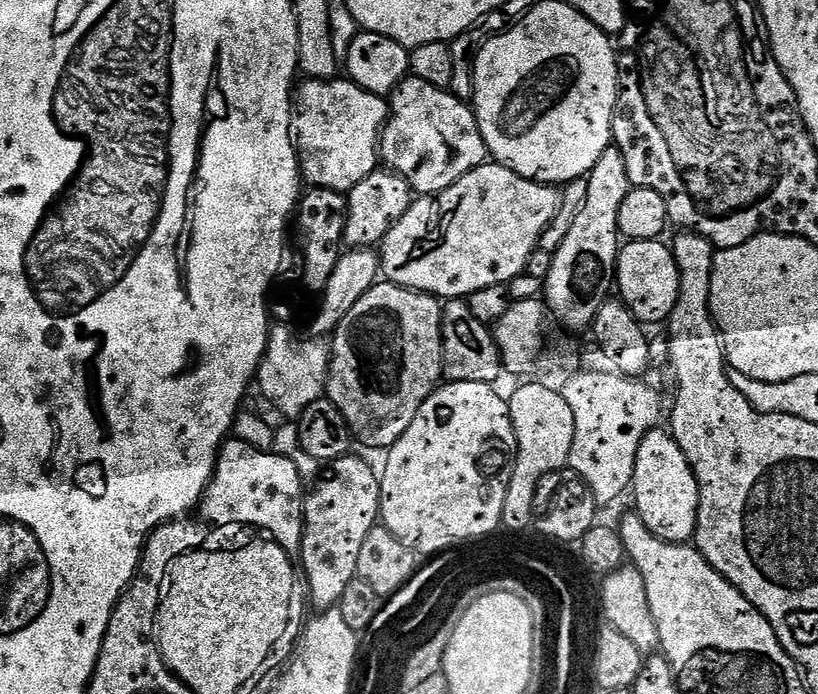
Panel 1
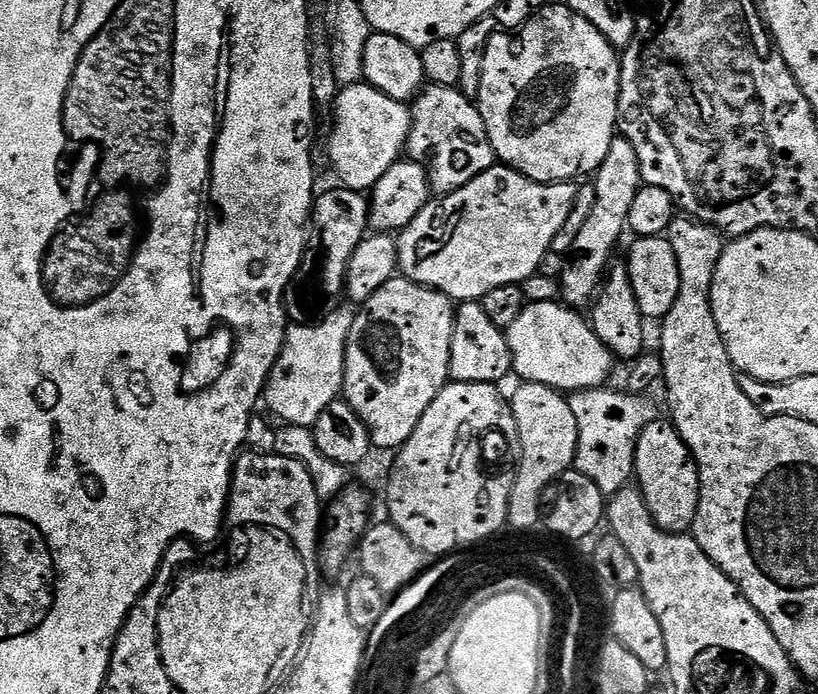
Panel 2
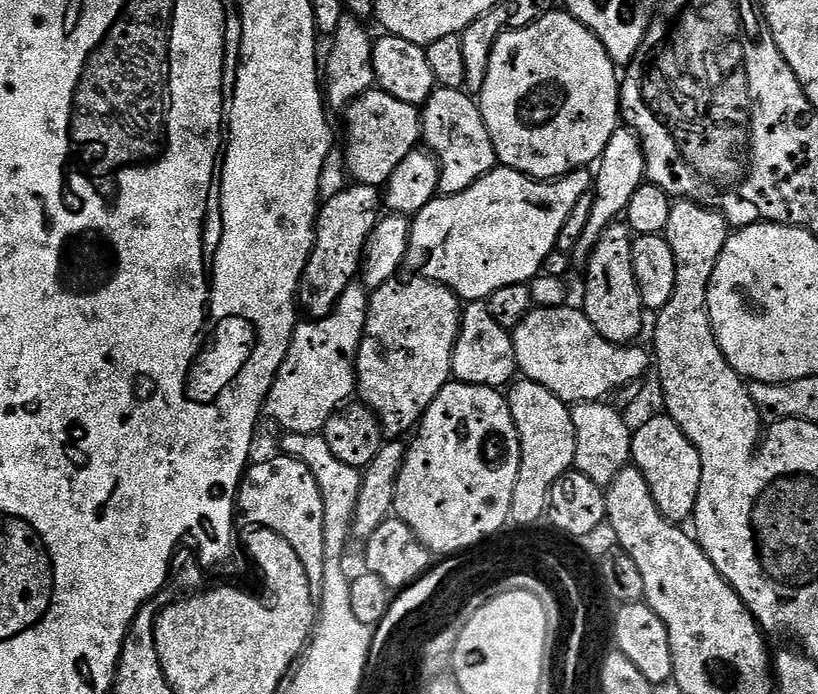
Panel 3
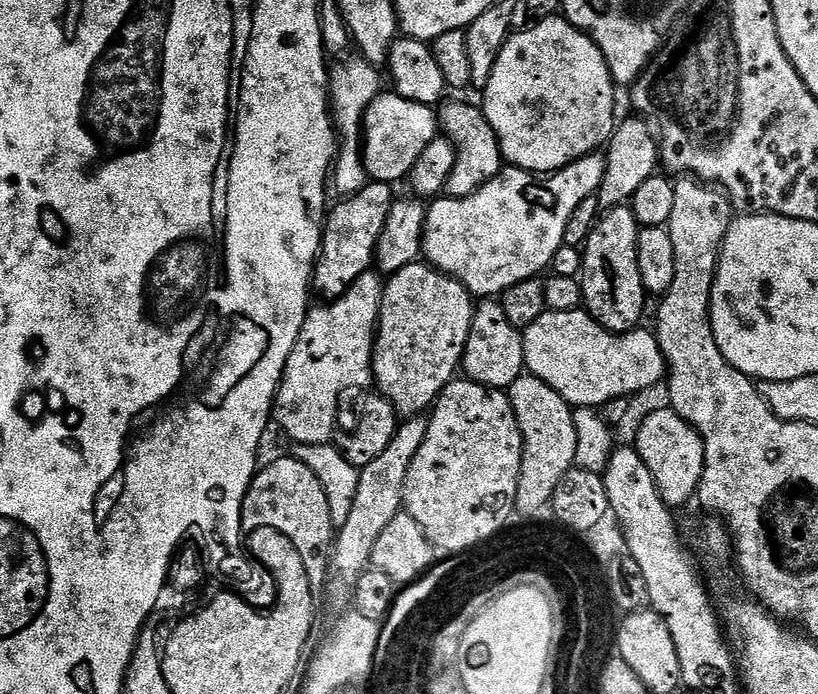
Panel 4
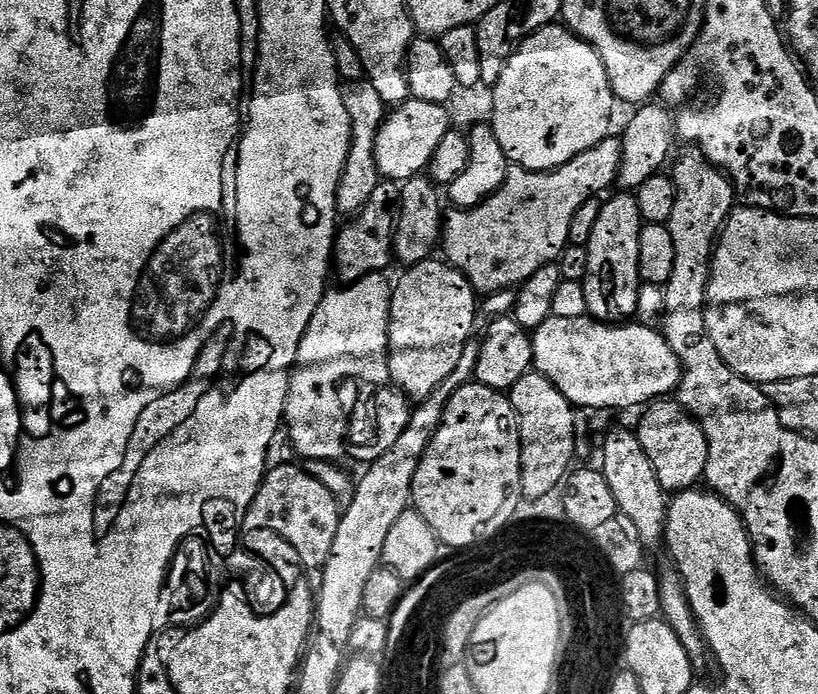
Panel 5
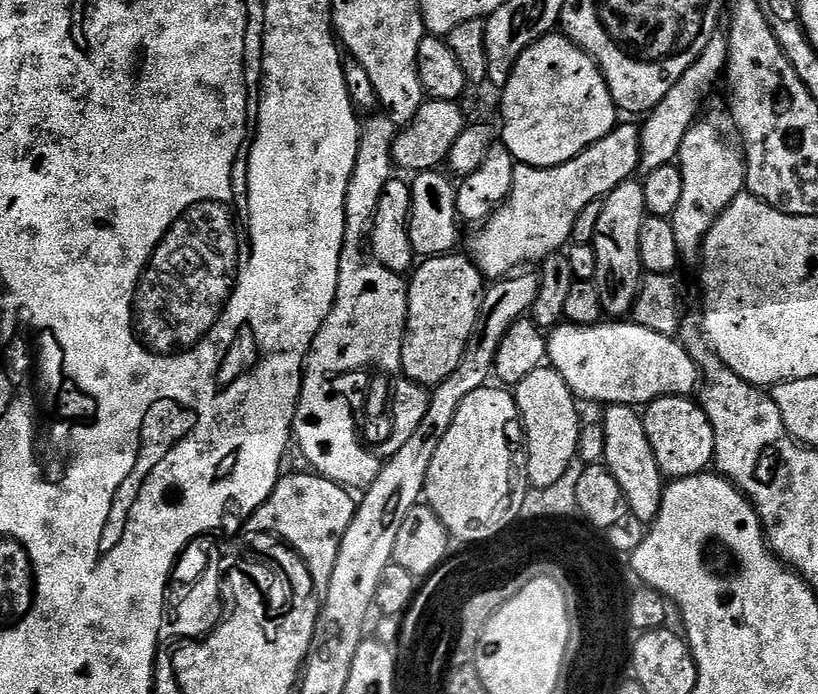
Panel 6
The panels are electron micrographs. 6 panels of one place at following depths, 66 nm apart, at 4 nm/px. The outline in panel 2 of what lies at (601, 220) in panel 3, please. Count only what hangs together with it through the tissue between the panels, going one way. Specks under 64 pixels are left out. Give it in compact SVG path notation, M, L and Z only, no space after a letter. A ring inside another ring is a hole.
M617 138L610 142L606 162L602 162L600 169L594 174L594 183L594 210L590 210L590 218L586 218L586 223L582 225L582 231L578 233L567 257L564 273L559 278L563 303L577 310L587 309L595 301L602 287L602 277L607 273L613 259L612 247L619 242L620 235L626 232L630 206L642 187L638 154L634 154L634 146L630 146L628 140Z

